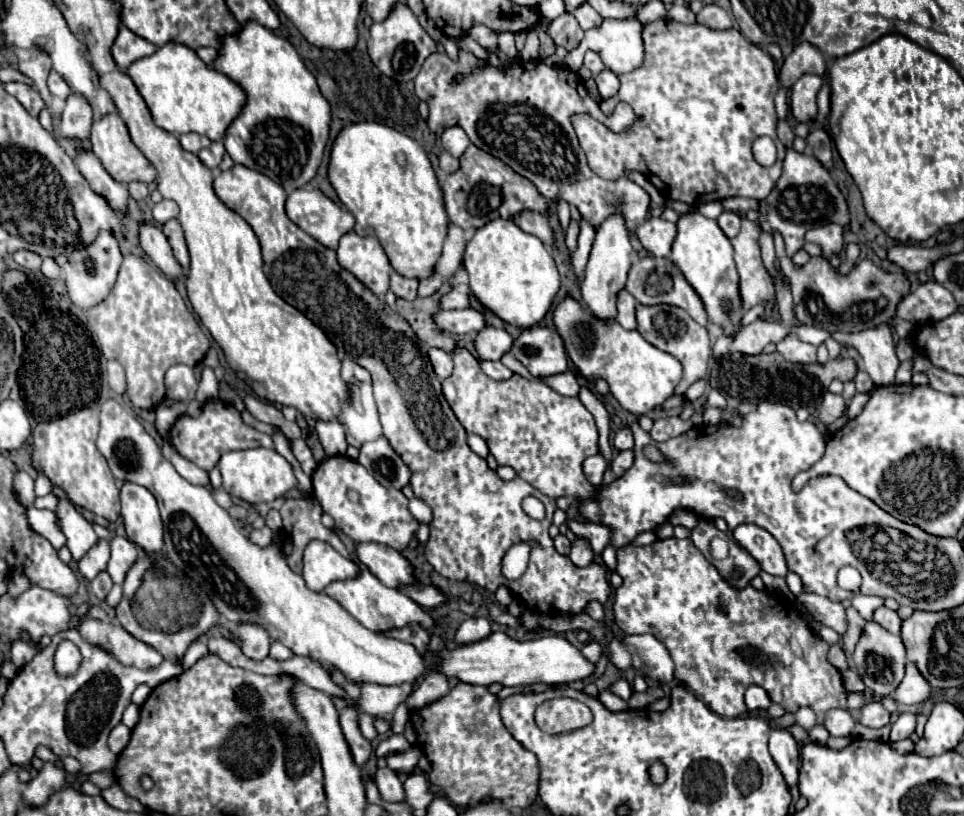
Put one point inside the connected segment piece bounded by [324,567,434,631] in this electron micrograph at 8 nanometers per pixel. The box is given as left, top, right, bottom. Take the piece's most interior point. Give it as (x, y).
(379, 608)

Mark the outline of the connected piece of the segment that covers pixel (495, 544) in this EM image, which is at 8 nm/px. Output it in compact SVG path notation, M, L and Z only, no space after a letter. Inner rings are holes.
M234 165L228 171L220 171L214 177L214 193L216 197L232 211L236 211L246 223L254 229L260 245L262 245L262 257L264 257L264 273L274 287L274 291L290 305L294 305L298 311L302 311L310 321L314 321L322 331L328 335L328 339L338 347L344 347L348 355L362 367L366 367L372 375L374 385L374 397L378 403L380 423L384 429L384 437L388 439L390 447L404 459L408 469L412 471L410 487L414 495L422 501L426 501L432 507L432 521L430 521L430 539L424 547L426 559L434 565L434 569L448 579L454 581L468 581L476 583L488 591L496 591L498 587L508 587L522 603L526 603L532 611L534 609L546 609L546 611L558 611L558 613L580 613L586 609L590 601L598 601L606 605L612 587L608 583L606 569L600 561L592 561L588 567L574 565L568 557L560 555L554 549L554 543L548 535L548 527L552 523L552 515L556 511L556 501L538 489L534 489L530 483L526 483L520 477L514 477L512 481L502 481L496 471L492 471L484 459L480 459L476 453L470 451L466 443L466 431L452 413L450 405L446 403L440 381L436 379L436 373L432 371L432 365L422 357L422 349L414 341L412 329L406 325L406 321L392 311L384 301L380 301L370 289L366 289L352 273L342 269L336 261L336 251L320 245L316 239L312 239L308 233L304 233L298 225L294 225L286 211L284 201L286 193L282 185L274 183L266 175L252 171L244 165ZM526 495L538 497L546 505L546 517L542 521L536 521L528 517L520 501ZM520 541L534 541L536 547L530 551L530 563L526 573L518 581L508 581L500 573L500 559L508 551L508 547L520 543Z

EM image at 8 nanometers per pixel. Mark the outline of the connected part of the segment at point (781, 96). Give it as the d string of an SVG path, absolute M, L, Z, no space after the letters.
M780 89L776 95L776 113L780 117L780 121L788 119L788 101L786 101L786 91Z

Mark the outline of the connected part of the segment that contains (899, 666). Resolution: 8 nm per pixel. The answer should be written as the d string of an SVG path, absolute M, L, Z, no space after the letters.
M868 621L862 631L860 643L856 645L856 651L854 651L854 665L864 685L872 689L876 695L882 695L882 697L890 695L900 685L900 679L904 679L904 663L906 663L906 649L902 639L898 635L888 633L878 623Z

